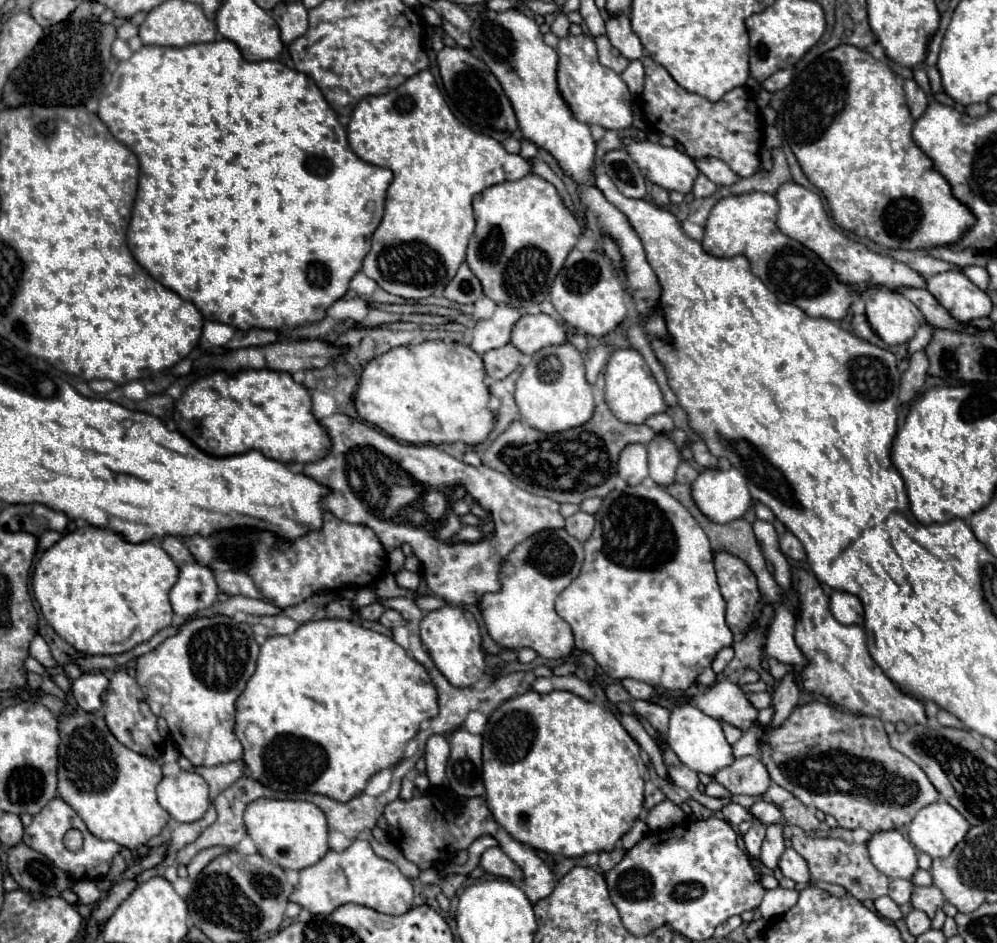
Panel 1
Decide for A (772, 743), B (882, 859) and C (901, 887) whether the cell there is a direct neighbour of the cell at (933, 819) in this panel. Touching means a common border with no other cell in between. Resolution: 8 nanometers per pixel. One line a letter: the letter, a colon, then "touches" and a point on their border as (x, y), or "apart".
A: touches (921, 808)
B: touches (910, 841)
C: apart

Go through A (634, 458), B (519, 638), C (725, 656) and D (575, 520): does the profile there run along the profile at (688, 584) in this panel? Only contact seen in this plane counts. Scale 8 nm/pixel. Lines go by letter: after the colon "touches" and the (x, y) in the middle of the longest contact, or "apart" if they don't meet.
A: touches (634, 484)
B: touches (563, 590)
C: touches (718, 652)
D: touches (592, 530)

